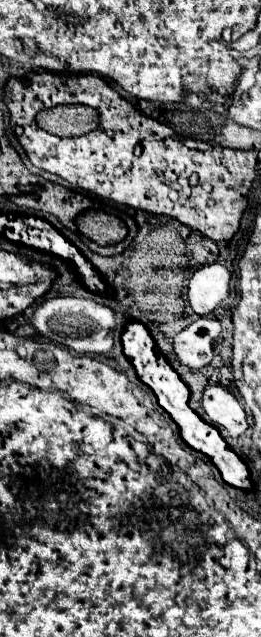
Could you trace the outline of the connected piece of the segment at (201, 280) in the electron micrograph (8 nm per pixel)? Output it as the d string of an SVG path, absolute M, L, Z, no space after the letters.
M203 264L187 284L187 298L195 314L211 314L229 294L231 272L223 264Z

